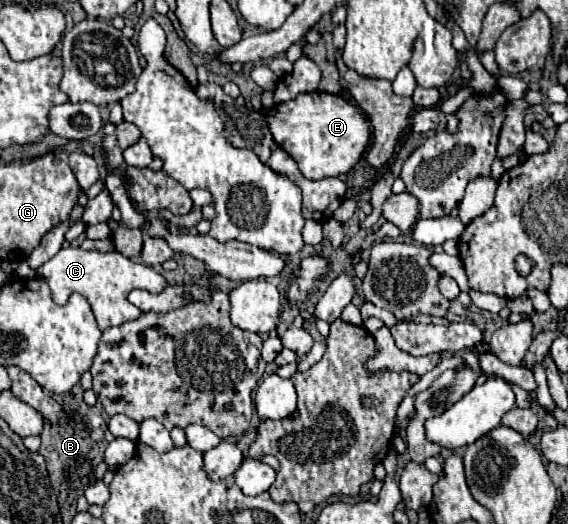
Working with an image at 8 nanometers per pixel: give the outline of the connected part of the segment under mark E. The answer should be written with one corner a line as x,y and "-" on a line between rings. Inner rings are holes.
303,93
291,101
273,105
265,115
275,143
299,165
305,179
325,179
347,173
369,145
369,123
363,111
339,95

